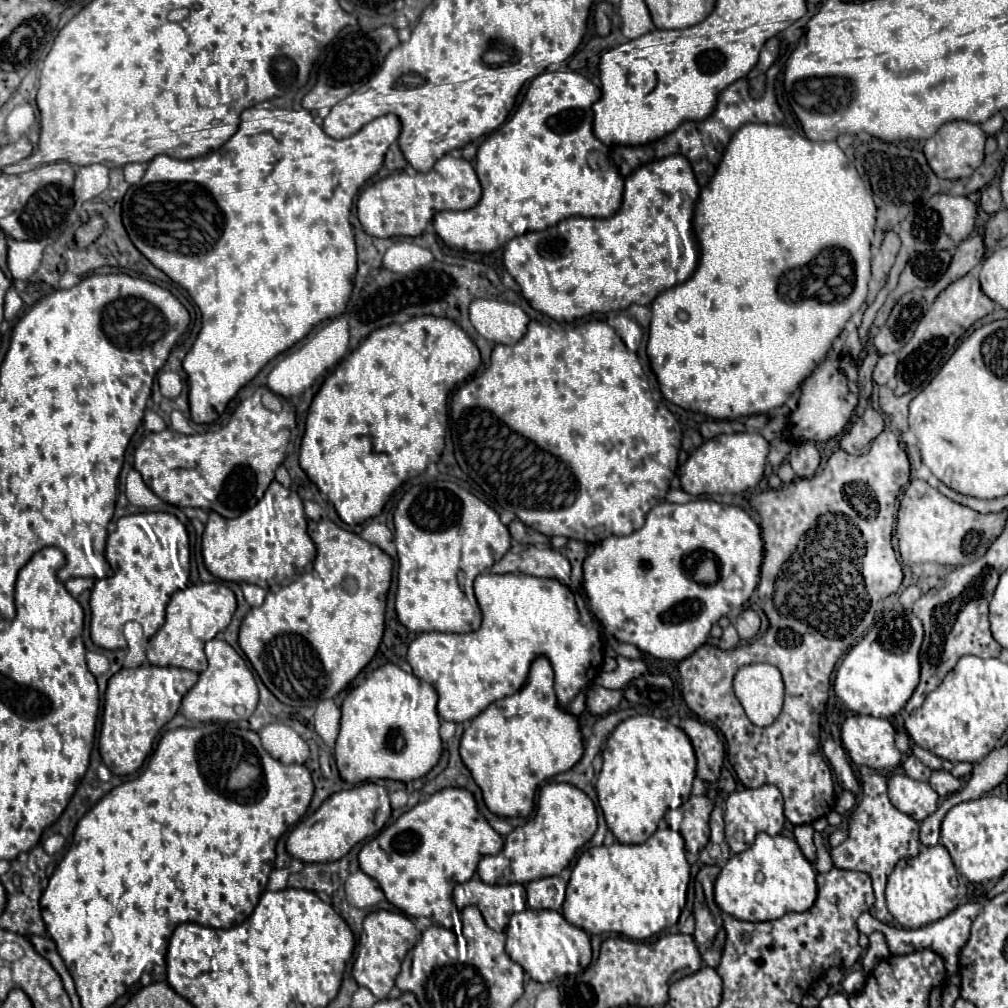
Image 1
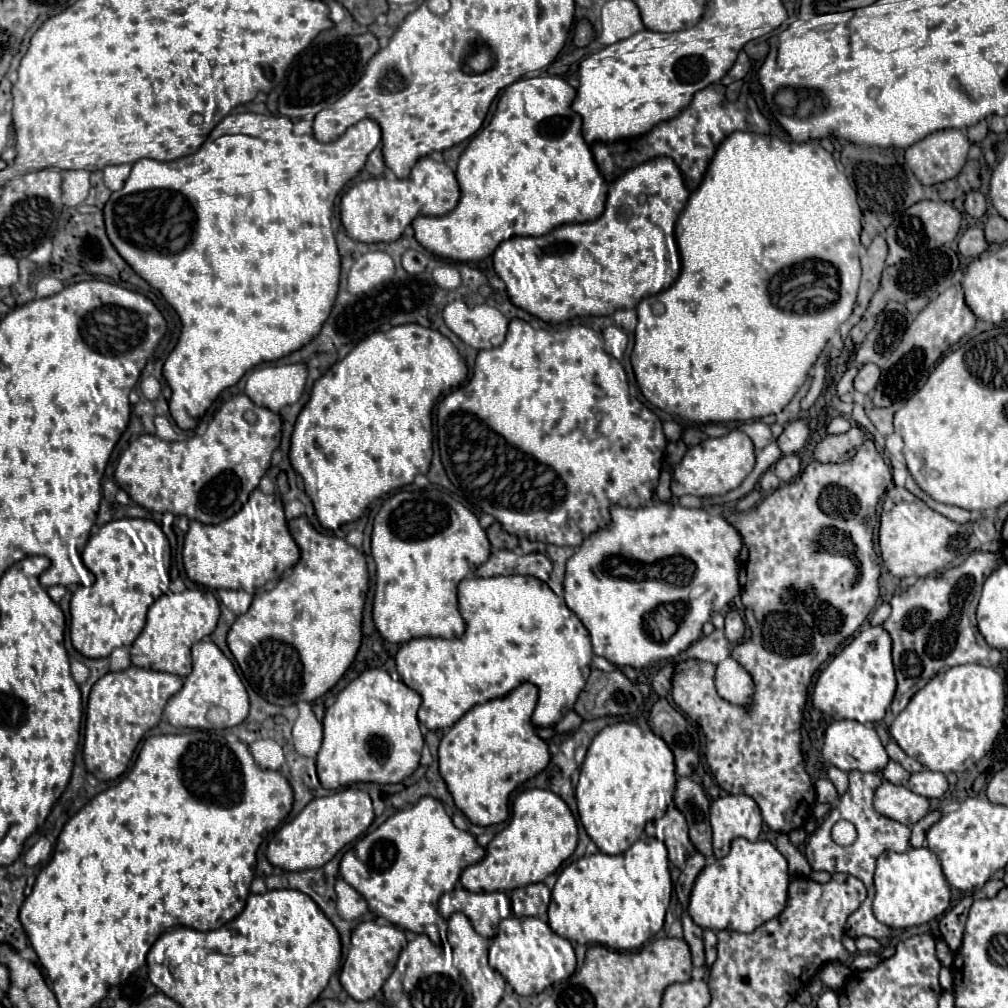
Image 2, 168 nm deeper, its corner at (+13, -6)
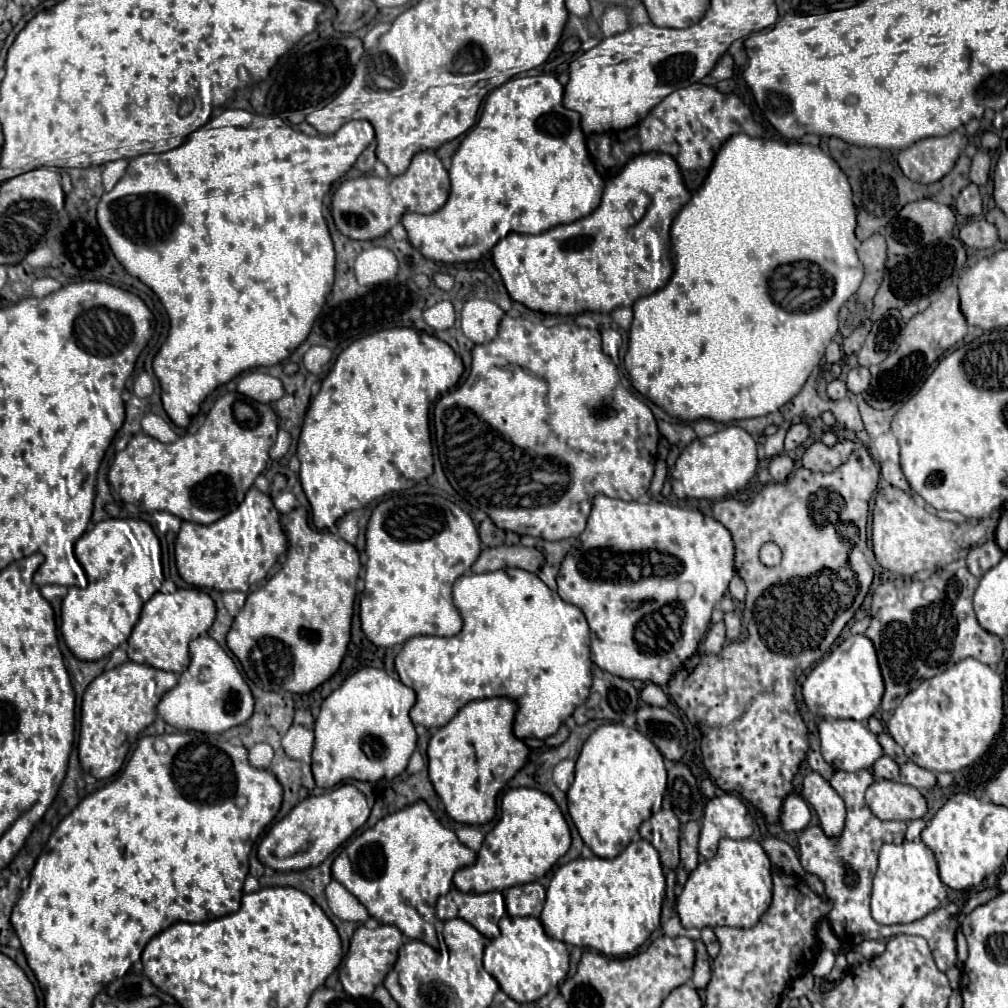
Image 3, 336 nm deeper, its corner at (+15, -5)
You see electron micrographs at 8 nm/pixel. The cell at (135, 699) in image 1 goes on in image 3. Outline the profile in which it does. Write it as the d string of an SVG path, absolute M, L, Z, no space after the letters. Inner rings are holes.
M124 662L94 678L82 698L78 740L80 766L98 780L114 776L122 768L126 754L138 740L140 732L154 722L160 698L172 690L176 682L178 680L172 672L136 662Z

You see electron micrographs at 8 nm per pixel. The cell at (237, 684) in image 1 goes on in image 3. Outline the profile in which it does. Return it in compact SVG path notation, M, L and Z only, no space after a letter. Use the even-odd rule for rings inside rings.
M200 636L190 642L190 666L180 674L178 684L162 696L158 714L178 730L218 734L246 722L252 716L252 708L252 692L232 658L214 638Z

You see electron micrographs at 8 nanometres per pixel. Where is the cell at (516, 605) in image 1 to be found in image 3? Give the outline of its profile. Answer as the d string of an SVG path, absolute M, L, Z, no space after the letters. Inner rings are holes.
M504 568L486 574L464 574L454 582L454 602L464 620L464 628L450 638L432 640L432 636L410 638L396 656L400 682L416 692L416 704L410 710L414 724L426 728L446 726L456 712L472 700L508 696L518 702L514 734L524 738L548 738L560 724L586 702L592 686L590 674L590 628L584 614L564 602L536 574L520 568Z

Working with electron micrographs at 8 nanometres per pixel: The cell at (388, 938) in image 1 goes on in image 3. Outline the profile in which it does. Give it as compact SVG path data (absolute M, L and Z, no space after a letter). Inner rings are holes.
M380 924L378 928L370 930L366 926L360 926L352 940L348 954L344 958L344 964L340 966L340 982L344 986L344 992L358 998L358 996L372 996L374 988L382 984L386 974L392 970L392 964L396 962L398 948L404 943L404 936L396 926Z

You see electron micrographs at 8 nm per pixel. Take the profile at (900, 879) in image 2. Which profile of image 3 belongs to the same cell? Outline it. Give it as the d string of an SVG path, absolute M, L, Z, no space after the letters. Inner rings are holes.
M924 842L884 844L872 886L872 916L878 924L908 924L924 918L946 902L946 886L938 876L938 864Z

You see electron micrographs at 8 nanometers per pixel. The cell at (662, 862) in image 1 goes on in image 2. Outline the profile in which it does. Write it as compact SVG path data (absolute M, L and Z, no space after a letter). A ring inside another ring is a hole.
M646 837L626 853L596 853L570 863L552 889L548 925L556 935L580 945L597 943L614 951L632 951L662 929L670 893L666 847L658 839Z

